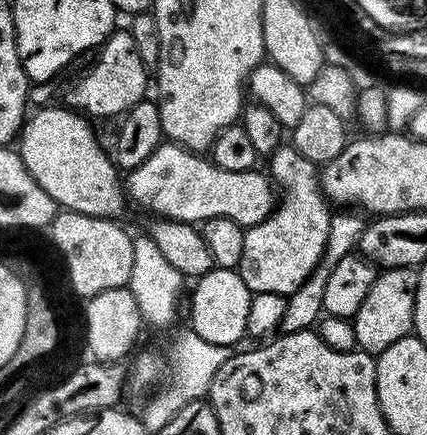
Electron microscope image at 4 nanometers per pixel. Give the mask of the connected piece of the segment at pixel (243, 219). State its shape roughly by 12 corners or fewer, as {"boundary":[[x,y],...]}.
{"boundary":[[162,144],[127,171],[157,219],[257,226],[274,209],[259,169],[226,172]]}

